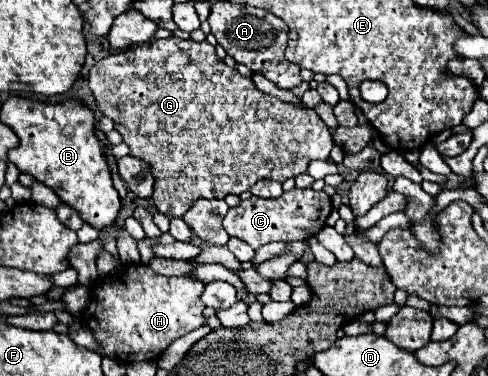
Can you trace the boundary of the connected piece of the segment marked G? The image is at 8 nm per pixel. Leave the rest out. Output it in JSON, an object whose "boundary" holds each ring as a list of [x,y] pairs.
{"boundary":[[[167,38],[167,40],[149,40],[141,46],[131,46],[129,50],[125,52],[119,52],[119,54],[113,54],[113,56],[107,56],[107,58],[101,58],[91,70],[89,70],[89,88],[97,100],[97,108],[101,110],[103,116],[111,118],[115,122],[115,130],[123,136],[123,142],[129,146],[129,154],[135,156],[135,158],[141,158],[143,162],[149,164],[151,172],[153,172],[153,178],[155,178],[155,192],[151,196],[151,204],[167,214],[169,218],[181,218],[195,200],[199,198],[225,198],[227,194],[241,194],[241,192],[247,192],[257,180],[263,180],[263,178],[269,178],[269,180],[277,180],[277,182],[283,182],[287,178],[295,178],[297,174],[305,172],[309,162],[311,160],[327,160],[329,158],[329,152],[333,148],[333,136],[329,132],[329,128],[325,126],[325,122],[311,110],[311,108],[299,108],[299,106],[293,106],[293,104],[287,104],[287,102],[281,102],[279,98],[275,96],[269,96],[269,94],[263,94],[259,92],[251,78],[245,78],[241,76],[235,68],[229,68],[223,60],[217,58],[215,54],[215,48],[209,44],[209,42],[193,42],[193,40],[181,40],[181,38]]]}

